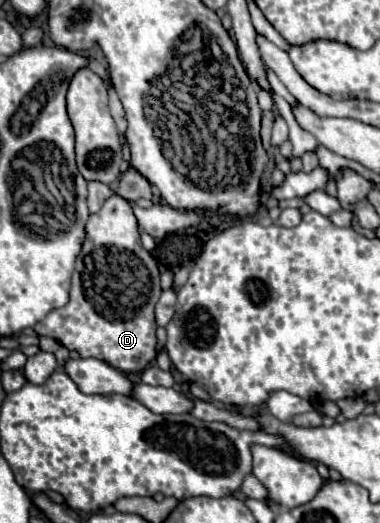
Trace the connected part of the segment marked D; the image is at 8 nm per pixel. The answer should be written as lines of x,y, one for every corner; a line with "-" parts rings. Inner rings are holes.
113,194
97,214
89,216
85,232
87,232
87,238
85,238
81,256
79,256
75,272
73,272
71,300
63,308
53,310
41,322
37,322
35,332
39,336
55,338
67,350
77,350
81,354
81,358
97,358
117,370
139,372
139,370
147,368
155,358
157,324
153,318
153,308
161,294
157,260
149,252
143,250
133,208
119,194

